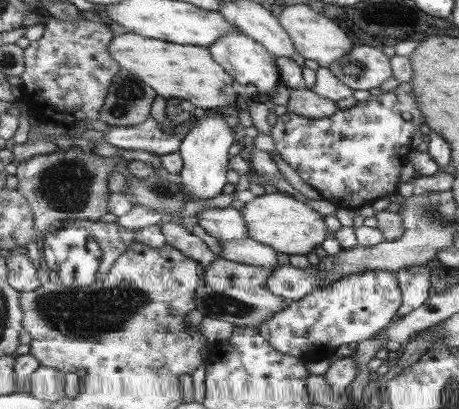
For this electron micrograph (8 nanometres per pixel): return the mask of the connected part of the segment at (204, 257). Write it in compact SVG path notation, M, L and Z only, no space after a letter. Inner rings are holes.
M165 221L161 227L168 244L182 251L183 255L189 256L189 259L197 260L206 269L216 262L218 257L215 257L211 247L191 230L182 227L179 221Z

